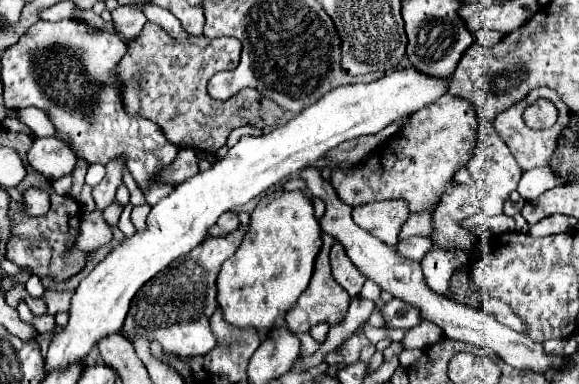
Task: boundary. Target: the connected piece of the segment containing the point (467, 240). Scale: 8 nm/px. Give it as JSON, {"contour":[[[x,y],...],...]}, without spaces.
{"contour":[[[454,182],[442,192],[438,206],[434,210],[434,244],[448,250],[450,246],[470,248],[476,242],[476,236],[458,226],[460,220],[474,214],[474,208],[468,198],[468,186]]]}

